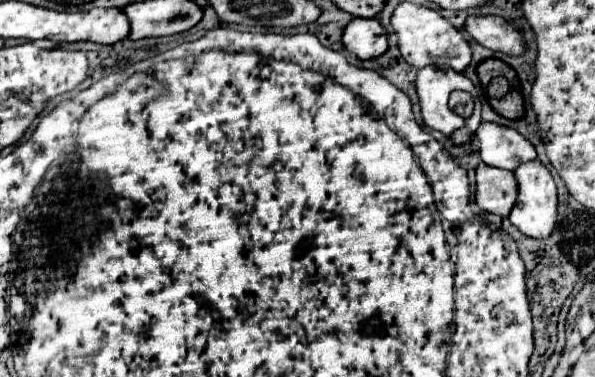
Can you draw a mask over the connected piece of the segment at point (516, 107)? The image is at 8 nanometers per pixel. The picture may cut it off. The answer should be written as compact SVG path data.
M511 89L503 99L491 99L489 103L499 115L503 115L507 119L523 117L523 97L517 89Z

